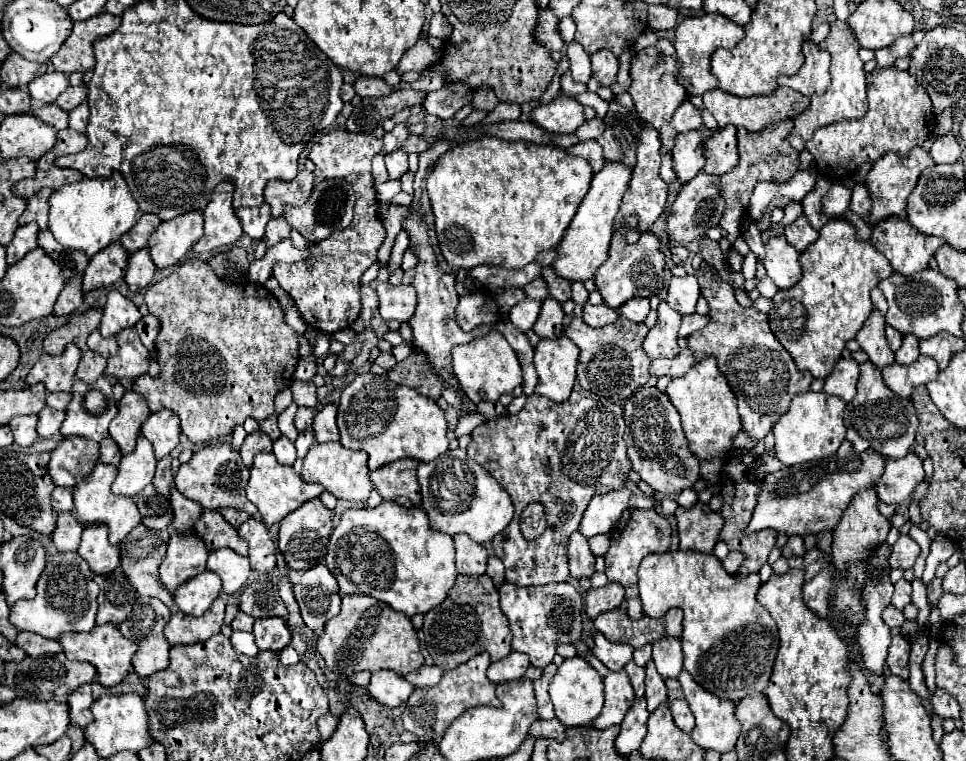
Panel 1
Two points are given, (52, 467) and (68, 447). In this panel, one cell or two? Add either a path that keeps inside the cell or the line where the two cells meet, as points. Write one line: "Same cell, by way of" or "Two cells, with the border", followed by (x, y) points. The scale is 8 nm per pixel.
Same cell, by way of (61, 455)

